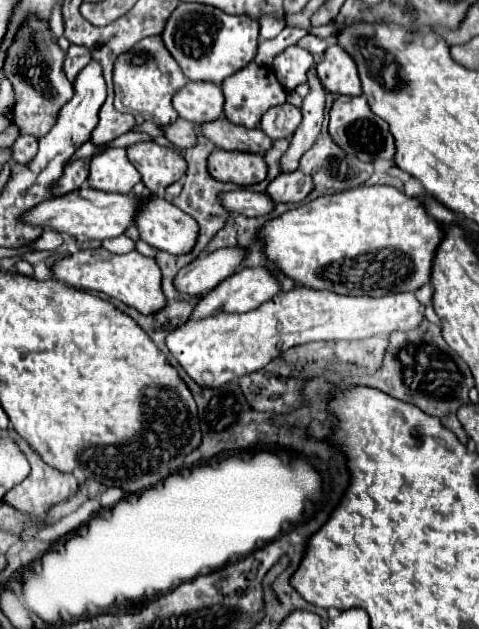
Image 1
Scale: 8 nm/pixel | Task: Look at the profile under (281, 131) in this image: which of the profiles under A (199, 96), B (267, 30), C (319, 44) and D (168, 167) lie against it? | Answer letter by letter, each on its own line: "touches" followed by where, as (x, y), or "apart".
A: apart
B: apart
C: apart
D: apart

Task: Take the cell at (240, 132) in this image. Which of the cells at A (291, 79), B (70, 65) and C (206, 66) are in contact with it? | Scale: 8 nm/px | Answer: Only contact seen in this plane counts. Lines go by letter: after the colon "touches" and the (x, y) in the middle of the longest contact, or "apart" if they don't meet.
A: apart
B: apart
C: apart

